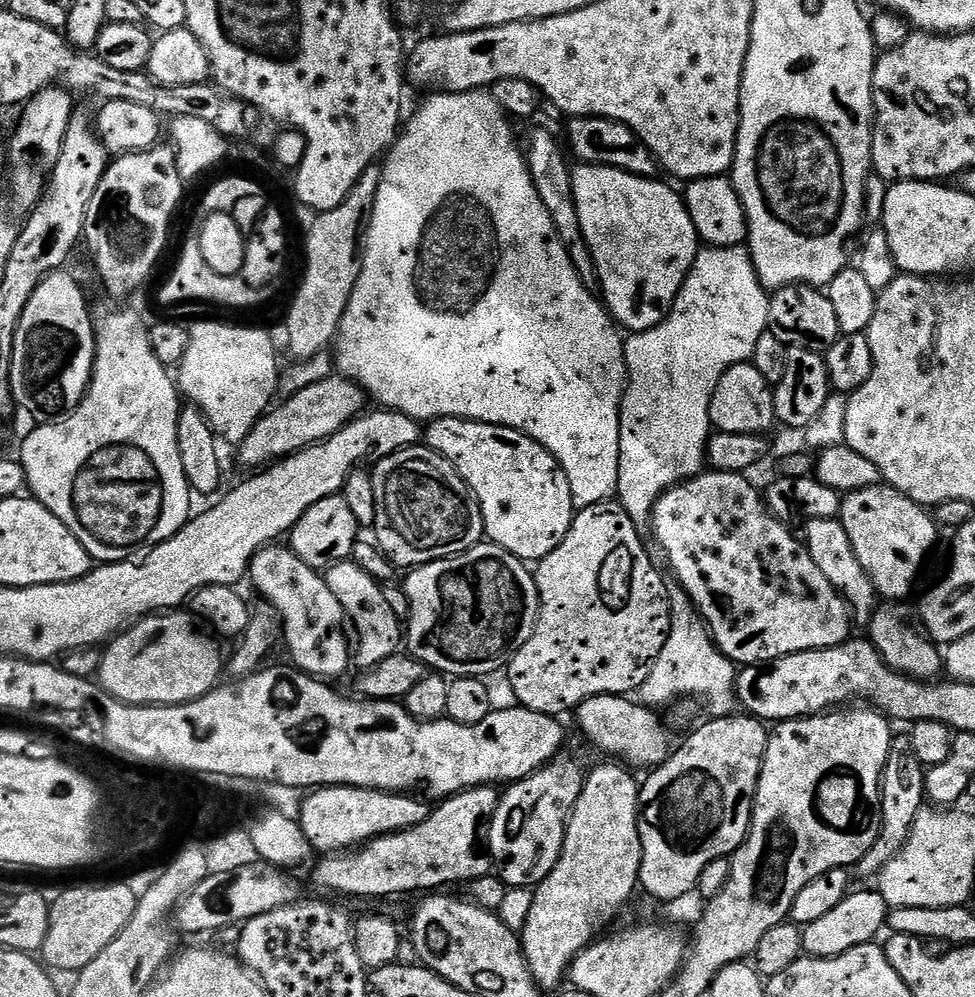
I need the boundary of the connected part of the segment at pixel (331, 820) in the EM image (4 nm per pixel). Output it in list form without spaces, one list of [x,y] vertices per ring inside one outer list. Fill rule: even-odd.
[[[325,786],[309,791],[305,796],[308,797],[300,808],[298,819],[306,838],[320,854],[343,852],[373,840],[375,836],[413,828],[418,822],[425,820],[430,811],[429,805],[415,800],[415,795],[379,792],[377,788]]]

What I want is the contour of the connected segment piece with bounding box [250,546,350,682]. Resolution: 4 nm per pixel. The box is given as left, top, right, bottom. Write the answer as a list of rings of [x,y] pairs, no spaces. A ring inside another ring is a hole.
[[[269,546],[267,548],[260,549],[260,552],[256,557],[252,560],[252,566],[250,569],[250,581],[252,580],[252,584],[257,588],[258,591],[261,592],[262,595],[265,596],[266,599],[269,600],[270,603],[276,607],[276,612],[280,615],[278,617],[279,623],[282,625],[282,644],[284,640],[284,644],[288,647],[288,656],[293,665],[299,671],[305,672],[308,676],[314,676],[317,678],[323,678],[325,681],[332,682],[335,681],[335,676],[340,676],[344,671],[347,670],[348,664],[350,668],[350,640],[346,635],[346,617],[344,615],[344,607],[340,605],[338,602],[338,598],[334,598],[334,593],[331,592],[330,586],[326,586],[326,582],[324,581],[323,575],[317,569],[311,568],[310,566],[306,566],[302,561],[298,559],[297,556],[292,552],[291,547],[284,546],[284,548],[276,548],[280,546]]]

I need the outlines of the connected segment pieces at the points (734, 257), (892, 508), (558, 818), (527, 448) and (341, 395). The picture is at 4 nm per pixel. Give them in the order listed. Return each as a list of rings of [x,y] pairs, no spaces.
[[[704,246],[696,253],[668,317],[650,330],[631,333],[623,341],[622,355],[626,358],[628,378],[624,386],[624,399],[620,402],[616,496],[637,528],[644,530],[649,527],[652,510],[667,488],[683,484],[685,480],[691,480],[705,471],[708,437],[713,431],[710,398],[714,394],[714,386],[718,386],[722,374],[726,374],[730,366],[747,364],[753,359],[758,338],[768,331],[769,299],[747,247]]]
[[[883,483],[863,488],[857,492],[849,492],[840,501],[840,525],[850,534],[850,546],[854,546],[854,554],[858,554],[858,562],[862,562],[862,570],[874,582],[877,597],[888,600],[900,600],[912,588],[928,551],[936,544],[936,528],[938,524],[931,515],[928,516],[923,507],[906,498],[896,488],[889,488]]]
[[[562,752],[551,763],[545,764],[526,779],[515,781],[501,793],[495,813],[486,830],[486,846],[488,854],[492,857],[496,874],[508,887],[535,887],[557,864],[564,845],[567,818],[580,797],[581,790],[584,789],[585,775],[585,769],[582,770],[579,762],[567,752]]]
[[[462,418],[427,421],[422,440],[450,462],[472,493],[484,519],[484,536],[525,562],[546,558],[566,538],[574,509],[562,466],[538,442],[513,428]]]
[[[333,374],[316,384],[291,393],[287,399],[285,404],[278,405],[273,412],[265,411],[260,421],[250,430],[248,437],[238,446],[241,462],[252,468],[248,470],[259,469],[277,458],[291,456],[302,448],[319,444],[342,430],[366,408],[364,389],[355,380],[348,380],[339,374]]]

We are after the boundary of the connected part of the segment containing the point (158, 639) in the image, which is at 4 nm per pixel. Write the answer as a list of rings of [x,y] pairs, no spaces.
[[[169,610],[146,616],[119,633],[103,649],[100,657],[100,687],[115,700],[141,706],[185,704],[202,698],[217,687],[221,679],[220,670],[222,674],[217,641],[211,635],[208,637],[196,632],[193,617],[185,612]]]

